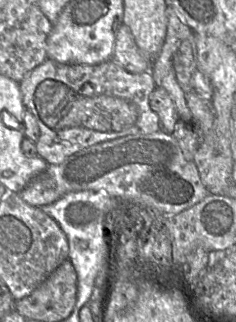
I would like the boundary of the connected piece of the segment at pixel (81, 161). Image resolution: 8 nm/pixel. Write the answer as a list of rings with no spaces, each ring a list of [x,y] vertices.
[[[159,130],[154,133],[149,134],[136,134],[136,135],[128,135],[124,137],[120,137],[117,139],[104,141],[101,143],[97,143],[95,145],[89,146],[87,148],[84,148],[75,154],[68,157],[64,162],[58,165],[48,165],[47,169],[37,175],[20,193],[20,197],[29,205],[34,207],[42,207],[45,205],[49,205],[54,203],[55,201],[59,200],[61,197],[66,195],[67,193],[74,192],[74,191],[82,191],[82,190],[105,190],[109,195],[116,197],[119,200],[127,200],[134,203],[140,204],[142,207],[147,209],[148,211],[157,214],[158,216],[168,216],[173,214],[178,214],[195,204],[202,201],[208,194],[208,190],[206,186],[204,185],[200,173],[198,171],[198,168],[193,160],[188,160],[179,144],[178,141],[175,139],[175,137],[164,130]]]

